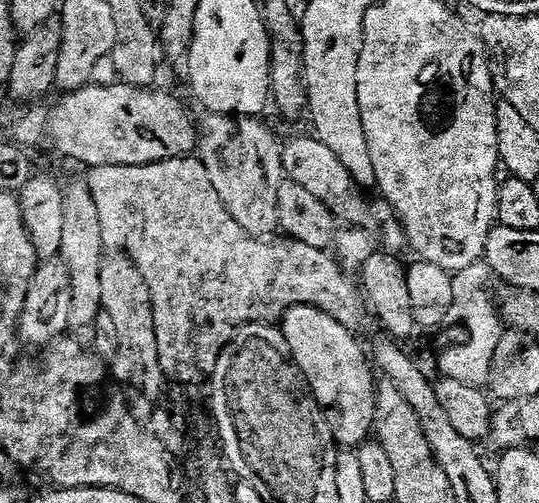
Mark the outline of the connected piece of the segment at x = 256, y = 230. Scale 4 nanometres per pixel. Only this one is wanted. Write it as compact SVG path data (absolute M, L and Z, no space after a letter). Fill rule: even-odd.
M205 114L198 123L198 158L210 177L222 205L257 237L272 237L280 231L278 189L285 181L282 143L260 117Z

